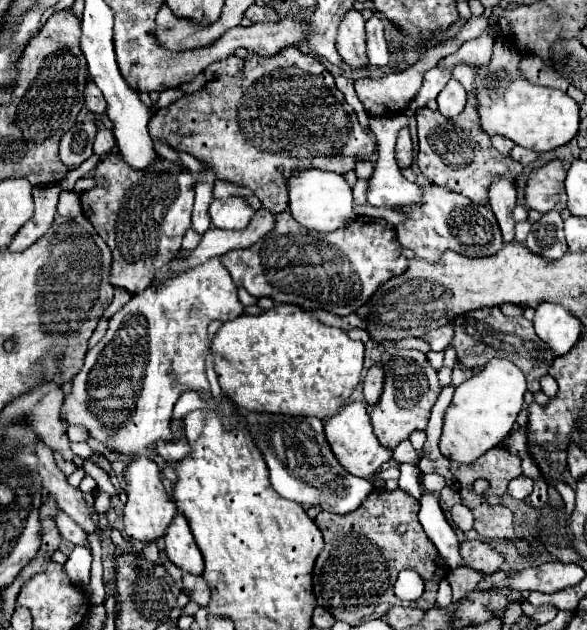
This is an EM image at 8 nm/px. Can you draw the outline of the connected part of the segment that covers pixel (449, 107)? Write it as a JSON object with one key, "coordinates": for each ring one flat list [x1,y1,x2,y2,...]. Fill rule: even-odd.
{"coordinates":[[450,79,448,85,438,95,438,111,444,117,452,119,452,117,462,113,464,105,466,105,466,91,464,91,464,87,458,81]]}

